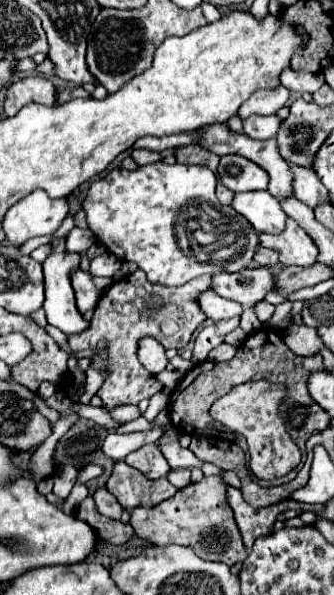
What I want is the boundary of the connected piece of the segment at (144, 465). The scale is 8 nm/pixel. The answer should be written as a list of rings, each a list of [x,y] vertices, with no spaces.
[[[148,444],[130,456],[126,456],[126,464],[132,468],[138,468],[146,478],[156,480],[156,478],[166,478],[170,472],[170,466],[164,458],[164,454],[158,450],[156,444]]]

